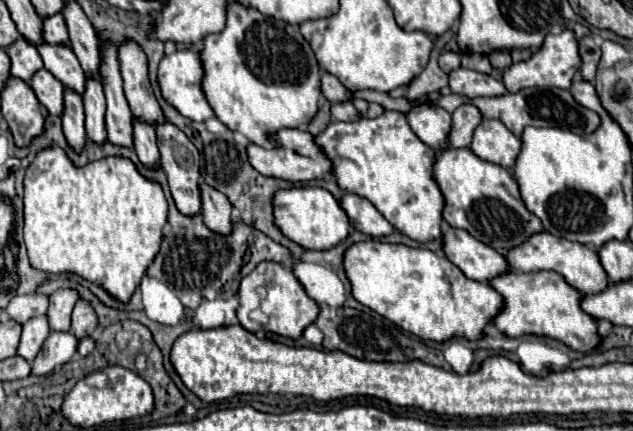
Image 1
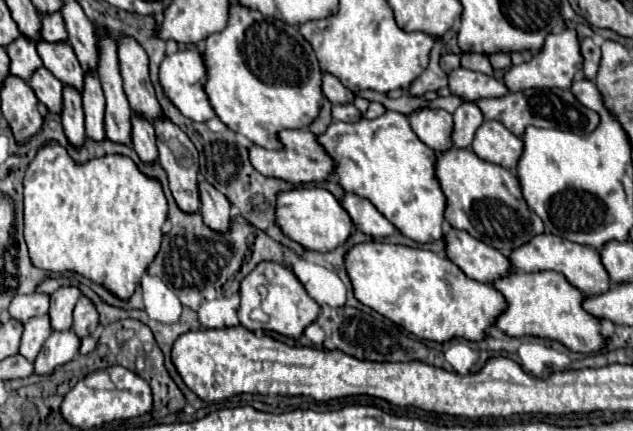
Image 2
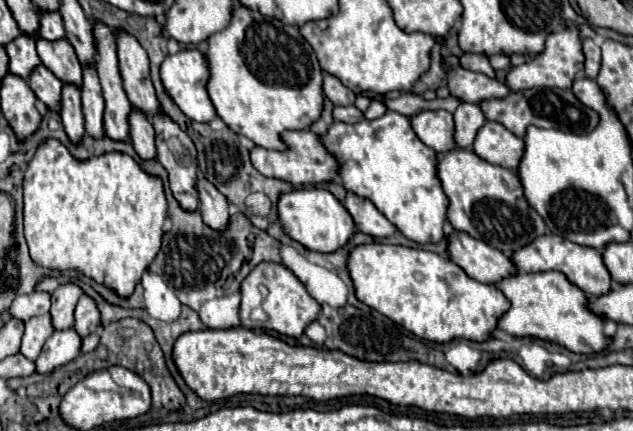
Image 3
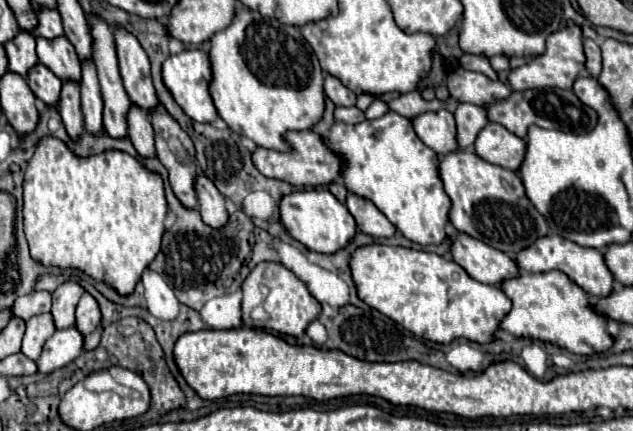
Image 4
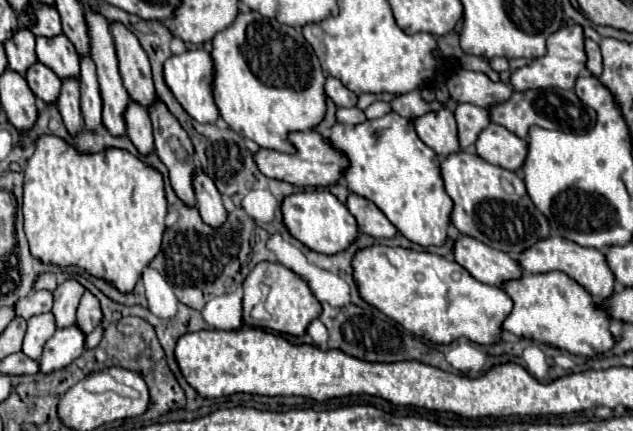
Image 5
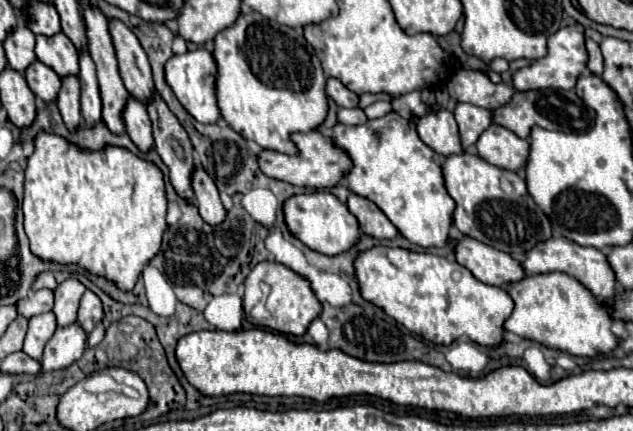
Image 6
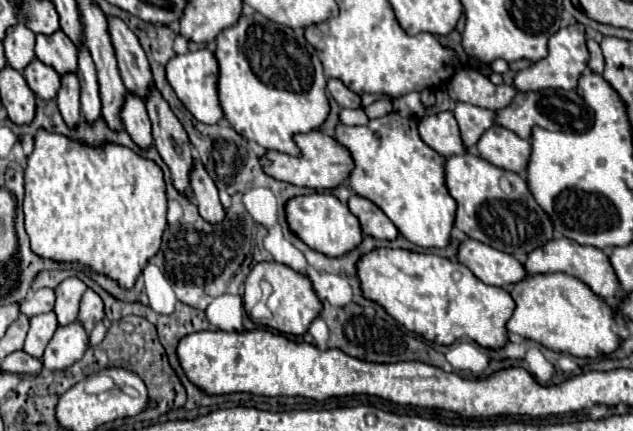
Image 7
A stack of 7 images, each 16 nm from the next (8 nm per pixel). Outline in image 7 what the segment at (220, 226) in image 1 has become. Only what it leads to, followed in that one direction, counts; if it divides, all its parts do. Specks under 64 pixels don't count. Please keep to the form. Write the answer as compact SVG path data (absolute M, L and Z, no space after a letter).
M194 162L192 172L190 172L190 186L194 190L194 200L196 200L200 216L208 220L210 224L220 222L224 218L224 206L220 204L216 184L208 176L202 162Z

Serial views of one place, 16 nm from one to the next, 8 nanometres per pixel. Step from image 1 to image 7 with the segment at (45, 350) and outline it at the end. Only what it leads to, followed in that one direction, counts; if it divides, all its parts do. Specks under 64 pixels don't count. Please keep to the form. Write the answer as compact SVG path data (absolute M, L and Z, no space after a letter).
M74 320L72 324L58 326L54 338L50 340L42 362L48 370L64 370L78 362L88 348L88 332L84 326Z

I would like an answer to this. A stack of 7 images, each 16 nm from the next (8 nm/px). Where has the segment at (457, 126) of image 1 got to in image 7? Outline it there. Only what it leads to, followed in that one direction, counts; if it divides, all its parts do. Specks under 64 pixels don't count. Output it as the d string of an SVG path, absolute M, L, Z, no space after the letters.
M458 102L456 108L454 108L454 116L456 116L456 120L458 120L464 146L466 146L472 154L478 154L476 142L480 140L480 136L482 136L490 126L494 126L496 112L494 112L494 110L480 108L480 106L474 106L474 104Z

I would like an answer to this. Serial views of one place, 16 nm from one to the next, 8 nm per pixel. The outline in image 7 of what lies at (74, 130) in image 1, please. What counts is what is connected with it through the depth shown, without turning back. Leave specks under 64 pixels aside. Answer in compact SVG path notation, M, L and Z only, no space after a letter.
M66 72L60 78L62 78L62 86L58 90L56 102L62 112L64 122L68 126L76 126L78 120L82 118L80 116L80 84L78 84L76 74L72 74L72 72Z

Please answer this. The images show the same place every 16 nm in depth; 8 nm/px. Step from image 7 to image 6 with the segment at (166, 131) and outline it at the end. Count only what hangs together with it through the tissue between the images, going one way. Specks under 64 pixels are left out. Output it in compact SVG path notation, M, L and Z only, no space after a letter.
M154 90L152 94L152 100L146 104L148 108L148 114L150 114L150 120L152 120L152 134L154 134L154 146L160 154L160 158L164 160L164 164L170 168L170 180L172 180L172 186L176 188L176 192L186 198L186 200L192 200L194 198L194 192L192 192L192 186L190 186L190 176L192 176L192 170L194 170L194 158L192 158L192 142L188 138L188 134L184 132L182 124L178 122L178 118L170 112L168 104L164 104L164 100L160 98L160 94Z

